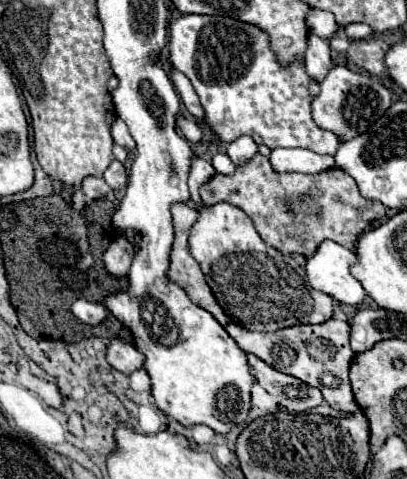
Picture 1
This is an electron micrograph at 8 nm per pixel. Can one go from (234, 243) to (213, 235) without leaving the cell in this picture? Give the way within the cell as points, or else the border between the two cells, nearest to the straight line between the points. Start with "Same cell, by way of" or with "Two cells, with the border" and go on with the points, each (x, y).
Same cell, by way of (224, 237)

